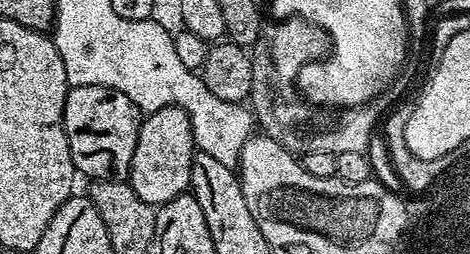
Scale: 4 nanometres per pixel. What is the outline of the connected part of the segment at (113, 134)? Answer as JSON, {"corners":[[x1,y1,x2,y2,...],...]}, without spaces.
{"corners":[[102,85,72,86,65,100,65,134,78,174,86,173,86,178,95,181,126,180,142,120,141,110,123,95,123,91]]}

